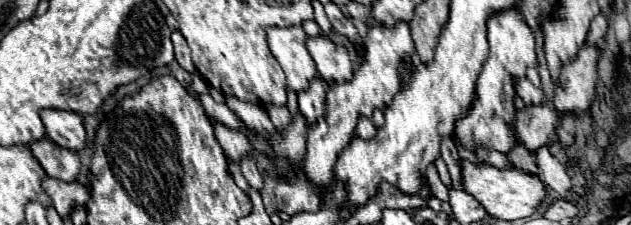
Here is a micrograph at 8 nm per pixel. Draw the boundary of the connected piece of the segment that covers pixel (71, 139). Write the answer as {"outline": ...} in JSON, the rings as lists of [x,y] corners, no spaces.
{"outline":[[[46,110],[46,112],[40,112],[40,116],[46,128],[46,138],[50,138],[54,144],[68,148],[68,150],[84,148],[86,132],[84,132],[80,114]]]}

